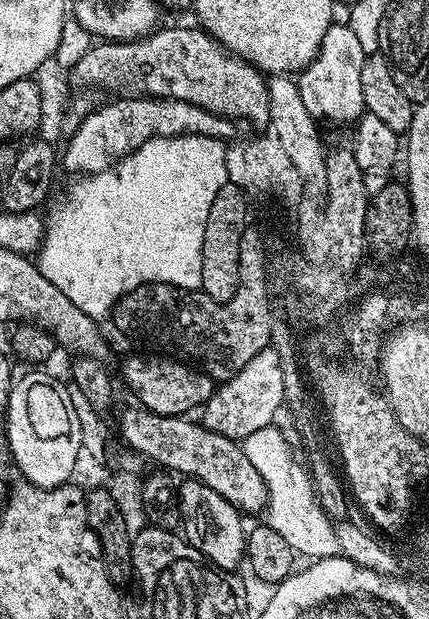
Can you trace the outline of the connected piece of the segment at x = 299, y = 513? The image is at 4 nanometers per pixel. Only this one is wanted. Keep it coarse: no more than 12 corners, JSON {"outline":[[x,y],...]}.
{"outline":[[279,425],[242,445],[268,489],[266,525],[305,559],[340,554]]}

